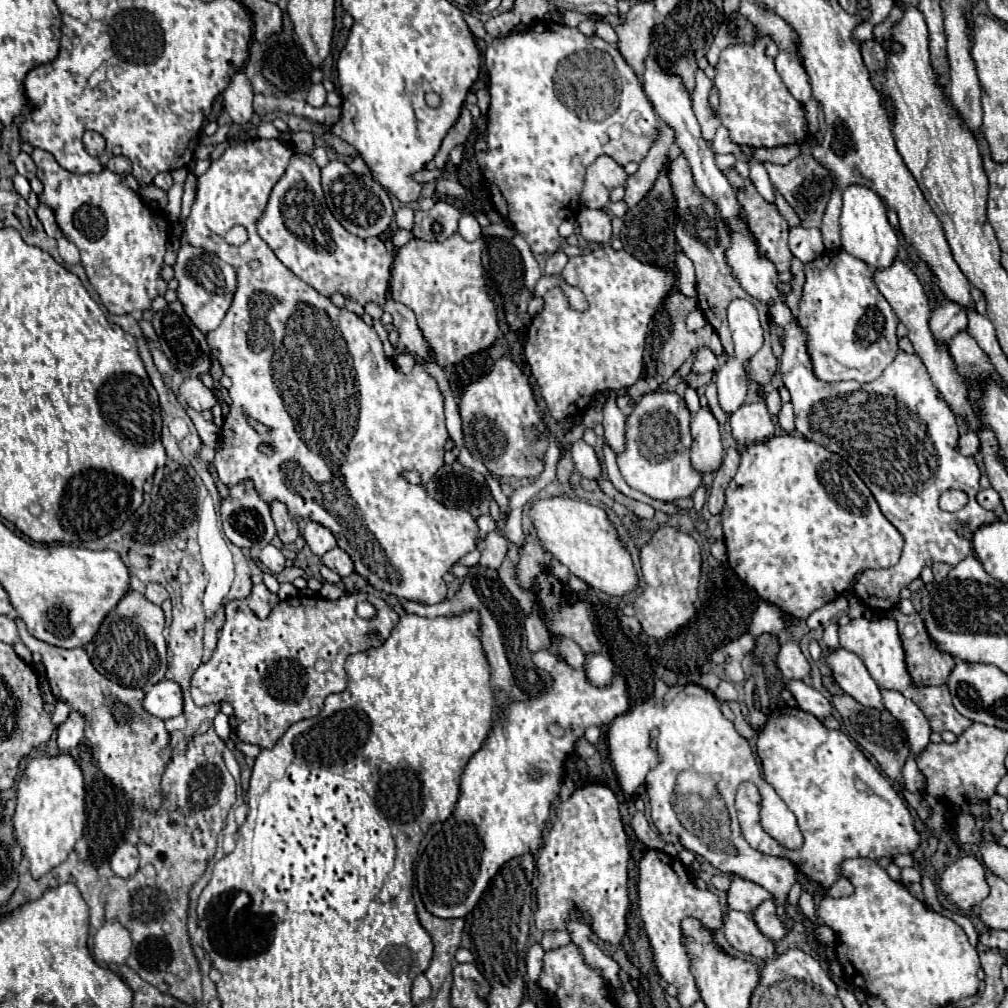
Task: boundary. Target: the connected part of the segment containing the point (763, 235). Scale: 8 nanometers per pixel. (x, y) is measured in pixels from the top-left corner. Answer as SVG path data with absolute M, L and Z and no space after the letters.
M727 168L727 170L723 170L723 174L729 180L729 184L737 190L737 202L741 202L741 210L745 210L745 218L749 218L749 230L753 230L753 238L757 238L757 246L769 248L769 260L777 266L777 270L789 270L793 254L787 248L787 234L789 234L787 220L779 214L775 204L767 202L755 190L755 184L751 182L751 178L739 176L739 172L735 168Z

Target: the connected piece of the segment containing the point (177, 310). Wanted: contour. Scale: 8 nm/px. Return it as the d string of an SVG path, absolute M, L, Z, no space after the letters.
M173 302L165 310L155 312L151 324L159 336L163 354L171 360L171 364L179 372L183 372L185 376L199 376L203 372L209 372L209 346L205 342L205 336L197 330L197 326L189 322L189 316L185 314L185 308L181 306L181 302Z

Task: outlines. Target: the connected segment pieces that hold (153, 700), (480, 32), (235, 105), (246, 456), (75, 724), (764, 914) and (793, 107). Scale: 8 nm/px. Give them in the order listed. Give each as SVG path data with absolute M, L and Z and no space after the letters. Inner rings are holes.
M171 680L157 682L145 694L145 710L149 710L149 714L153 714L161 720L179 716L183 712L183 698L181 698L179 684L171 682Z
M464 13L463 18L476 38L487 38L487 33L485 32L484 24L478 18L474 17L470 13Z
M237 72L227 90L223 92L223 100L225 100L225 112L231 116L233 124L237 126L245 126L251 116L253 116L253 90L251 90L251 84L249 80L245 78L243 72Z
M255 138L255 140L247 140L247 142L241 142L237 146L231 146L225 150L225 154L211 162L209 170L197 178L197 198L191 206L191 214L189 218L185 220L185 236L187 236L187 242L191 246L199 246L203 248L205 252L211 252L211 254L217 254L223 262L231 264L237 272L237 280L239 280L239 286L237 286L237 292L235 292L235 298L233 298L233 304L229 308L229 312L225 314L223 322L219 324L217 330L209 332L207 334L207 342L209 346L213 346L217 350L217 360L223 368L223 374L231 378L231 388L229 388L229 396L233 400L231 404L231 410L229 414L225 416L225 422L221 426L221 442L219 446L215 448L215 456L211 460L211 464L215 466L217 474L219 474L219 480L231 488L235 486L237 482L247 482L251 480L253 486L257 486L257 494L261 494L261 500L263 502L273 502L273 500L279 500L279 502L285 502L287 510L289 510L289 516L293 518L311 518L313 522L325 526L327 530L333 532L335 540L337 540L337 546L341 550L345 550L353 564L355 564L355 572L361 574L375 590L381 590L385 594L393 594L397 598L405 598L405 600L413 600L413 602L421 602L421 604L437 604L437 602L443 602L445 600L445 594L447 594L447 584L443 582L443 574L451 570L451 566L461 558L465 556L467 552L475 550L475 538L477 538L477 522L475 518L467 512L467 510L461 510L461 508L447 508L447 506L441 506L441 502L433 500L427 490L423 488L423 484L427 484L435 474L437 470L443 466L443 446L445 442L449 440L449 434L447 434L447 428L445 428L445 416L443 416L443 396L437 388L437 382L435 378L421 366L421 364L415 364L413 370L409 374L401 374L401 372L395 372L393 368L393 362L389 362L389 358L385 356L383 352L383 344L375 332L373 326L365 324L357 314L349 312L347 308L337 308L331 298L325 298L321 296L313 286L305 284L303 280L299 280L289 268L285 268L277 256L273 254L273 250L261 240L261 236L257 234L257 218L261 218L265 206L267 206L267 200L269 200L269 194L271 194L271 188L275 186L275 182L283 176L285 172L285 166L291 158L293 150L283 144L281 140L263 140L263 138ZM235 224L243 224L249 232L249 240L241 246L229 246L225 242L225 234L231 226ZM247 418L253 418L259 428L253 428L247 424ZM261 444L271 444L273 446L273 454L267 454L261 450ZM303 470L311 476L311 480L319 486L303 486ZM405 470L417 470L421 474L421 484L409 484L405 478L403 478L403 472Z
M71 710L67 720L57 728L57 744L61 752L75 752L83 740L85 722L77 710Z
M773 900L761 902L761 906L757 906L757 910L751 912L751 918L757 922L757 928L761 930L761 934L765 934L773 942L781 940L789 932L789 928L779 922L779 918L775 914Z
M769 38L757 40L753 46L731 46L721 52L715 66L715 86L719 90L719 118L729 130L735 144L753 148L775 148L785 144L797 144L807 136L803 106L789 94L787 86L775 70L771 58L765 56Z

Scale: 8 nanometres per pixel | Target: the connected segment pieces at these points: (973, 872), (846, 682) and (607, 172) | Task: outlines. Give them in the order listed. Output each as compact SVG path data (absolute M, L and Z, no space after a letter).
M973 856L959 858L949 864L939 880L939 890L947 902L961 910L969 910L987 898L989 886L985 882L985 868Z
M835 648L823 650L827 666L835 678L835 682L849 694L853 696L859 704L871 706L877 710L885 710L879 694L879 686L875 680L869 676L865 664L849 650L845 648Z
M599 156L585 172L585 184L581 192L583 208L605 208L609 194L615 186L627 180L623 166L619 166L609 156Z

